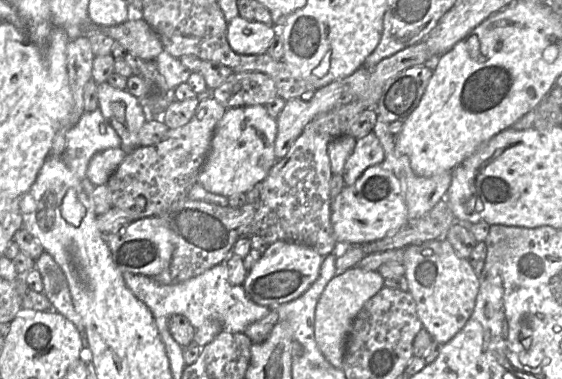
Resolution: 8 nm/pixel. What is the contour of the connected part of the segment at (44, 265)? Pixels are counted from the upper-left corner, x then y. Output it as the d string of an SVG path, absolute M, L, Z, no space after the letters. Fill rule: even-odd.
M44 252L35 260L35 269L40 273L43 282L43 293L52 305L52 310L71 321L79 330L83 347L87 347L85 328L80 315L75 311L64 273L54 259Z

